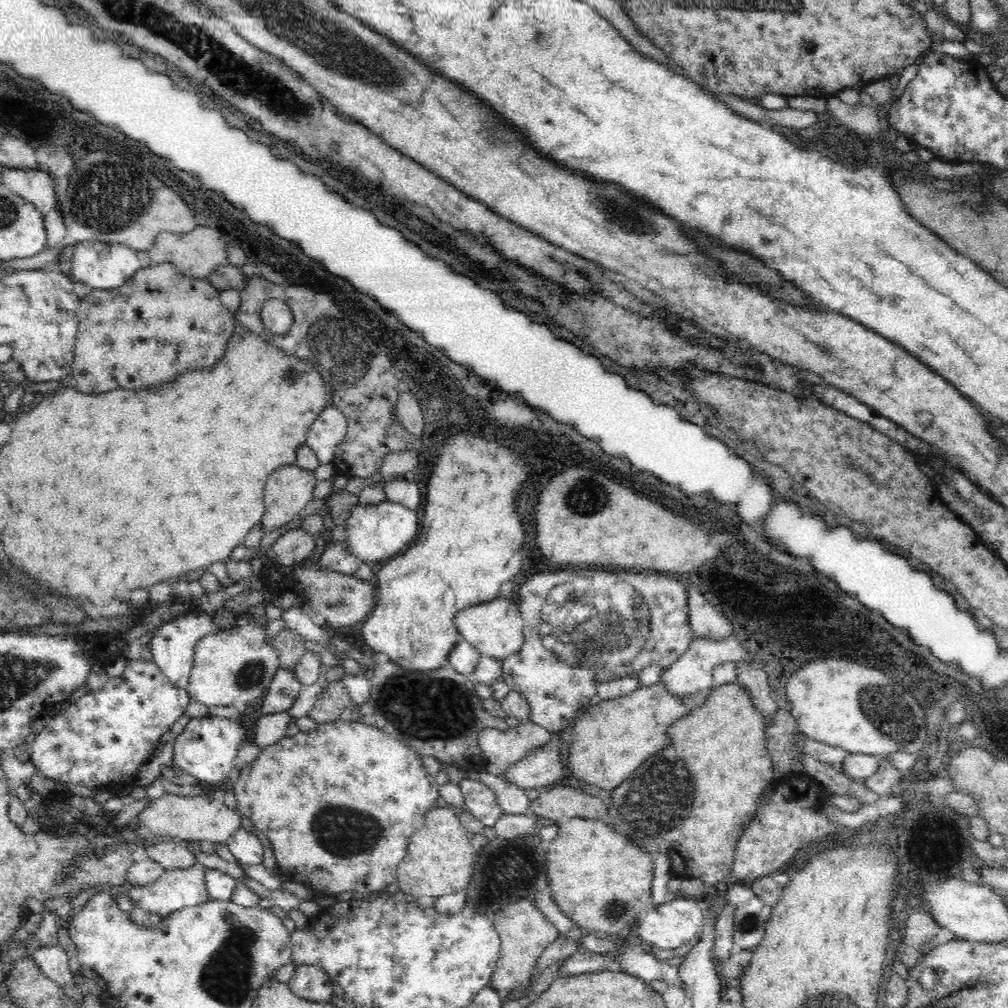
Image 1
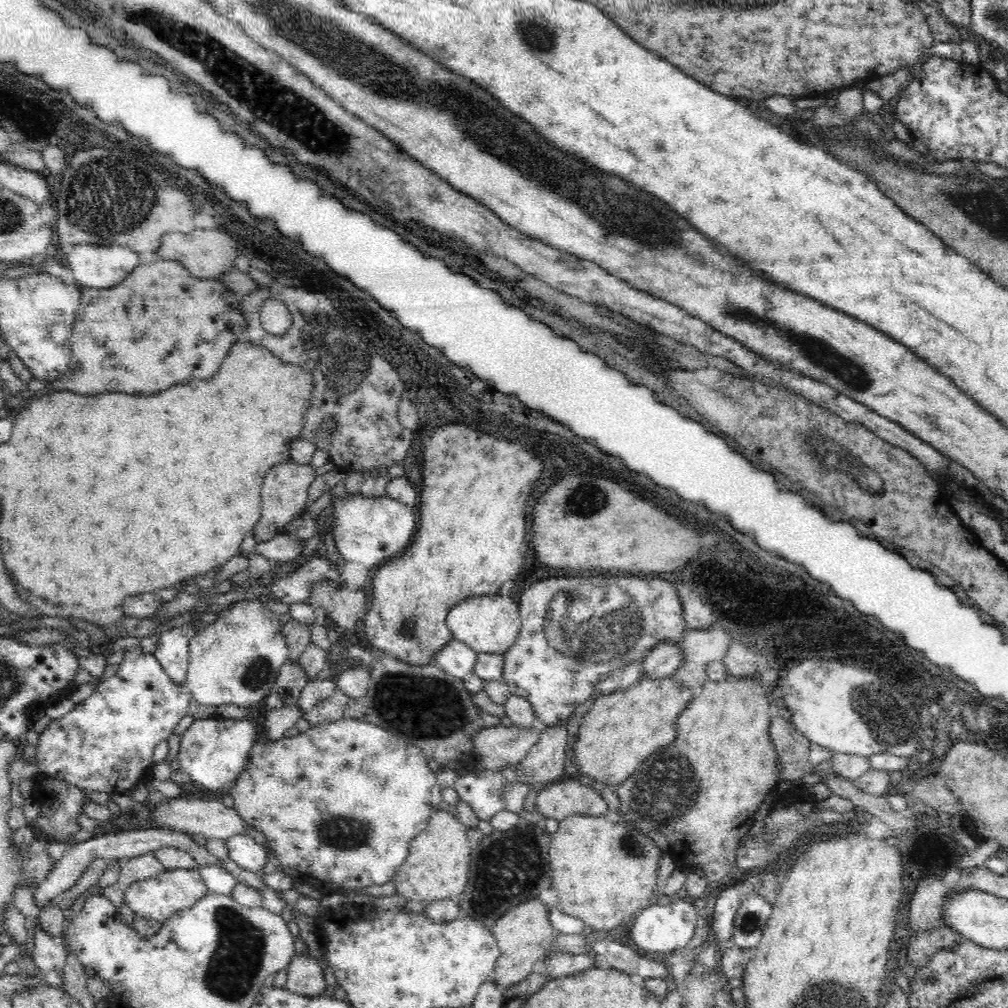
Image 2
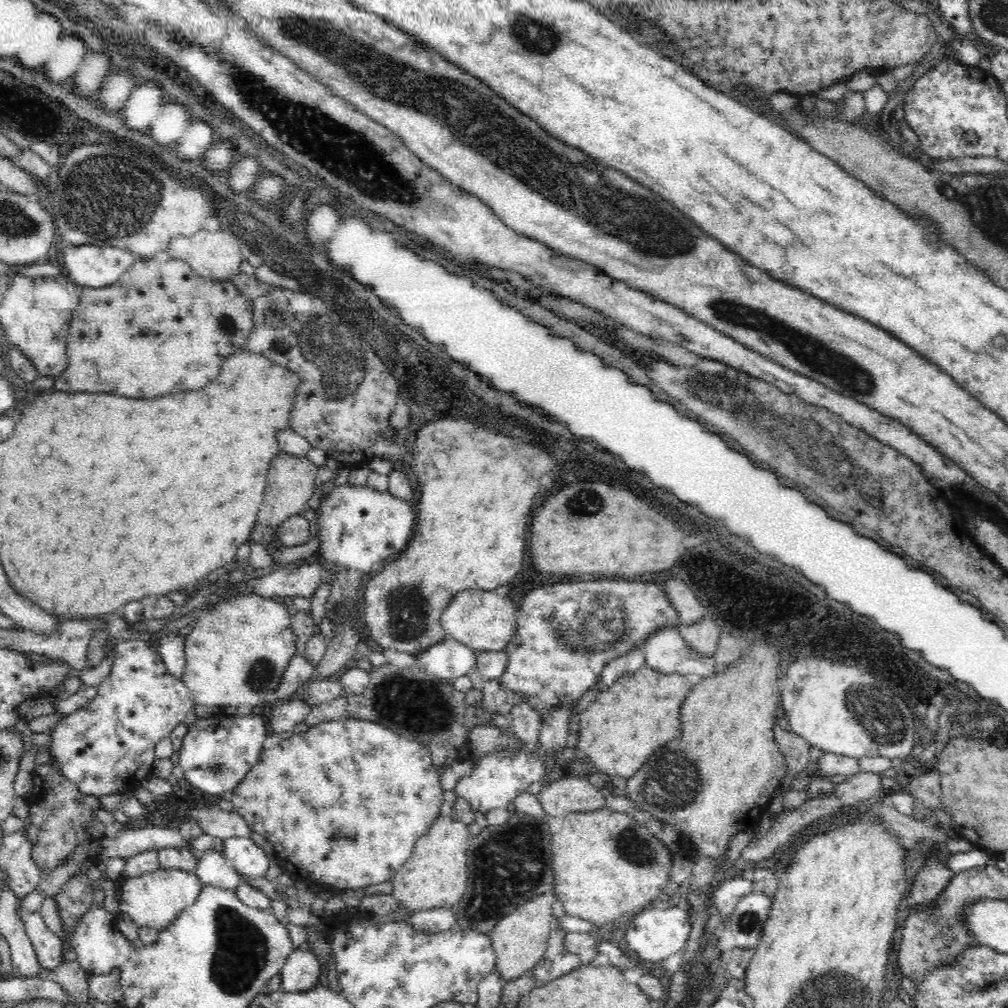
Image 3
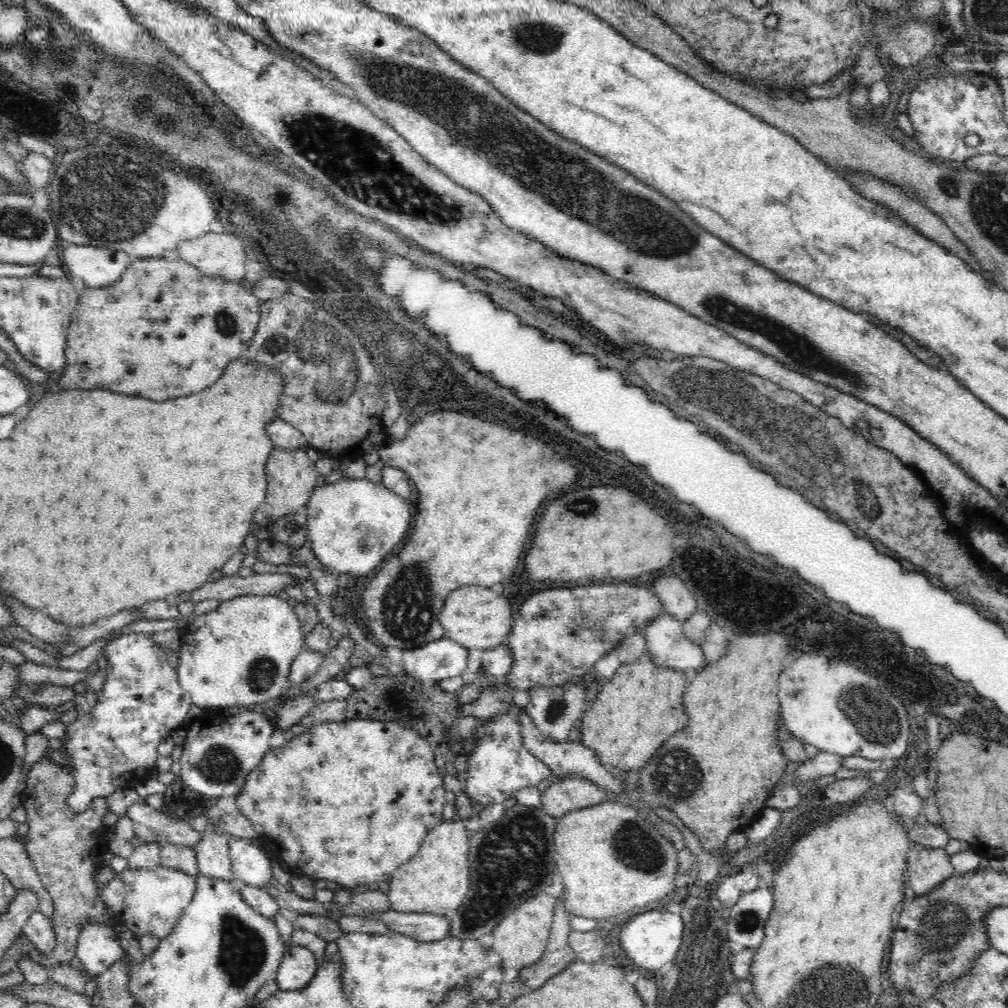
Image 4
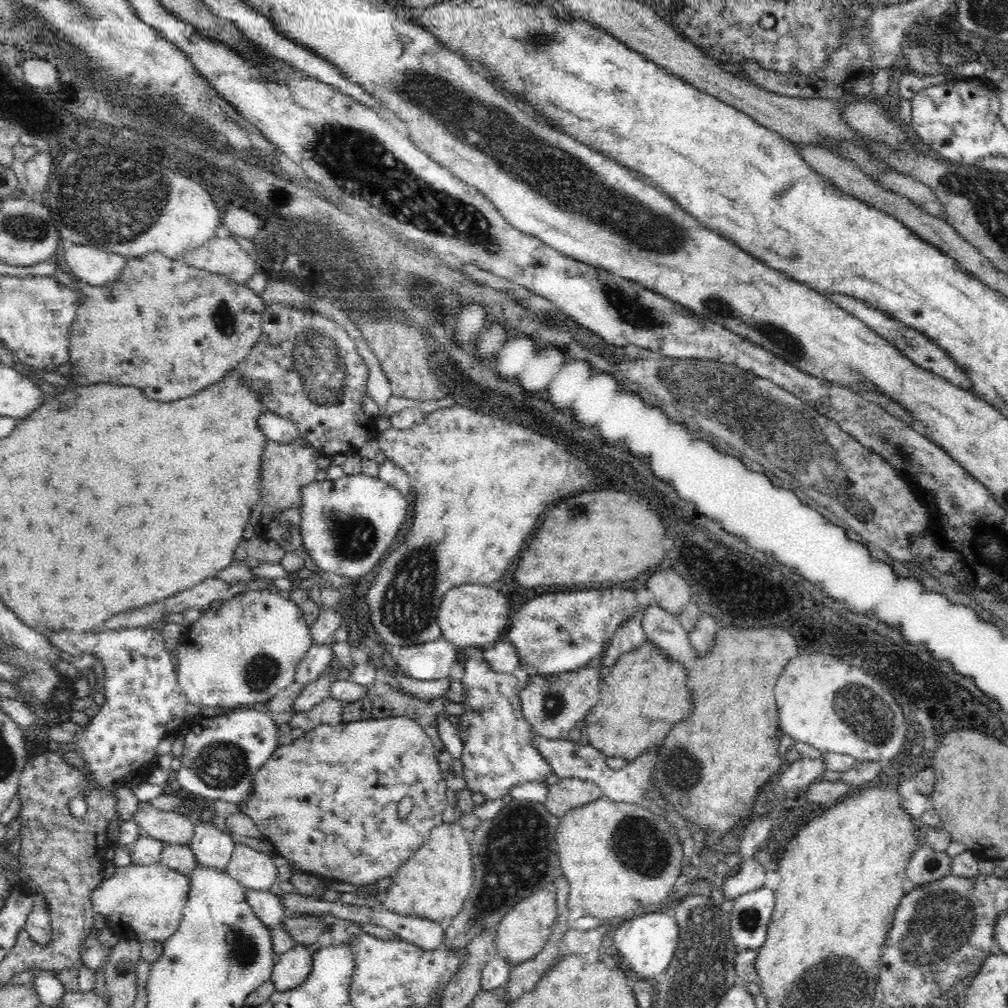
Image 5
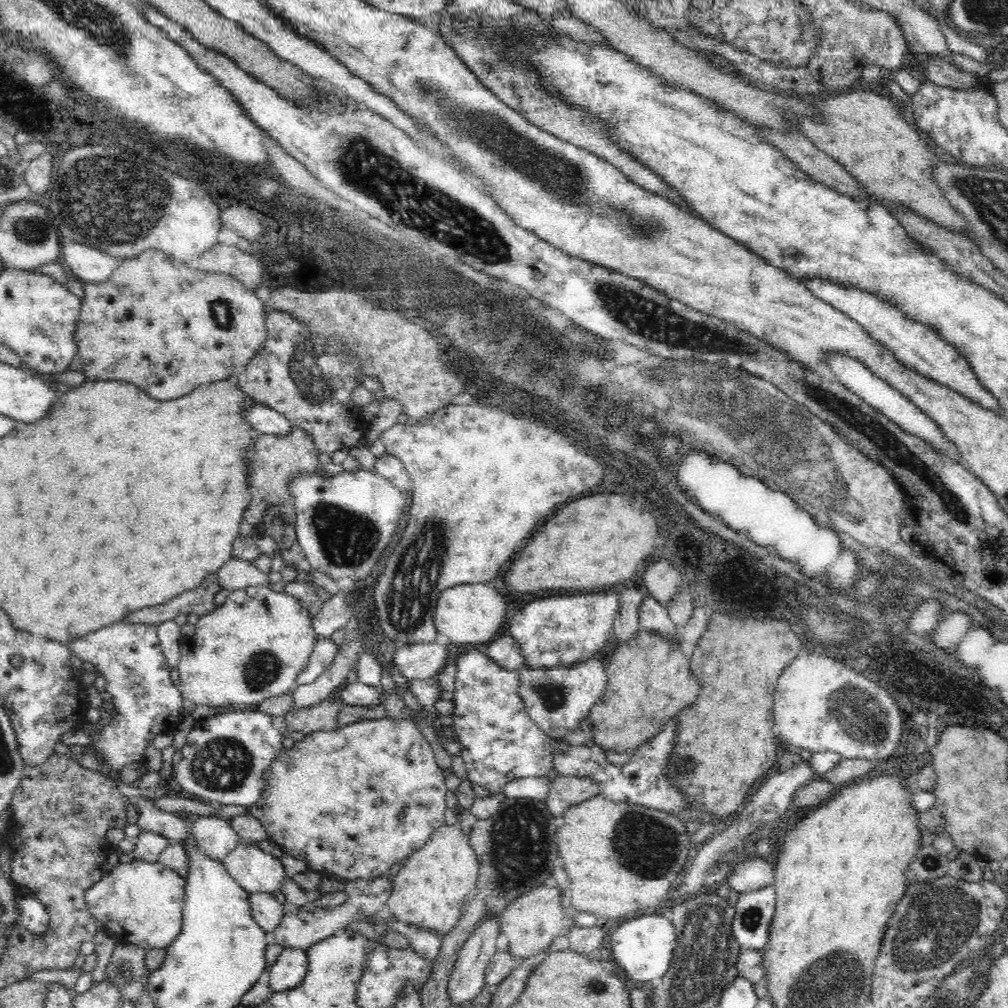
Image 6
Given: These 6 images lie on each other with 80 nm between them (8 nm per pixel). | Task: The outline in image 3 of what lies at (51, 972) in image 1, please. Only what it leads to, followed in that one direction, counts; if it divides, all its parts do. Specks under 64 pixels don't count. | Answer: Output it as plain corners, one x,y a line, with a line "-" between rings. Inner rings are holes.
28,913
22,919
42,967
48,970
58,968
65,961
62,940
46,925
41,913

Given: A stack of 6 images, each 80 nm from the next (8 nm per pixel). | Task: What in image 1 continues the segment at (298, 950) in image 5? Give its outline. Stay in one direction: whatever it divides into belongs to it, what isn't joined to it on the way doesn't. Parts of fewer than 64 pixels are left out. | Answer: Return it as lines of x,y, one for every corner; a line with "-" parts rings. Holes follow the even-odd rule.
296,964
294,974
288,983
291,991
299,997
322,1002
336,999
329,976
314,965

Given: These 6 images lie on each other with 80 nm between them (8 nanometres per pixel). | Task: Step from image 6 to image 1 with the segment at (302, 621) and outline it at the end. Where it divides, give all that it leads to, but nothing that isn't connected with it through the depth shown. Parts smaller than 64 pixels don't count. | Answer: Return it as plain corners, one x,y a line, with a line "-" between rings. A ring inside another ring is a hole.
247,612
236,616
236,622
228,630
206,634
194,646
194,665
186,689
192,700
207,707
234,705
242,708
262,698
281,665
273,640
267,640
267,627
256,624

